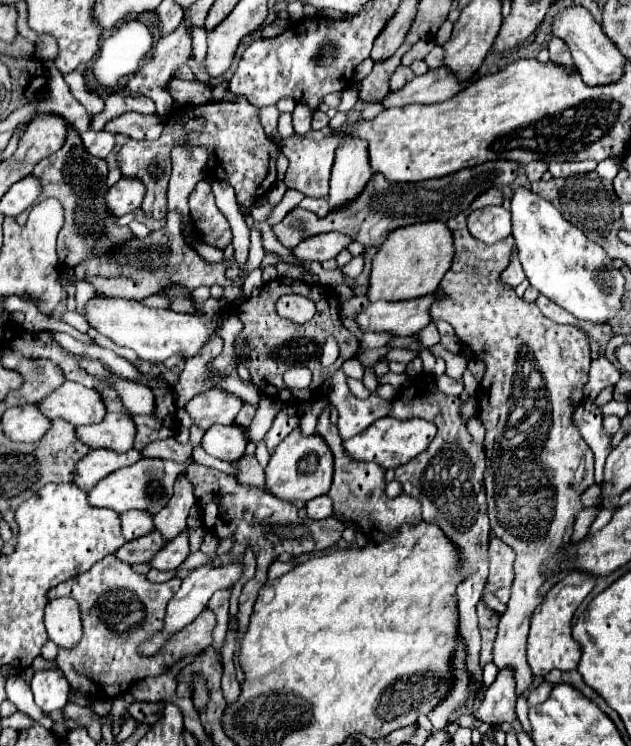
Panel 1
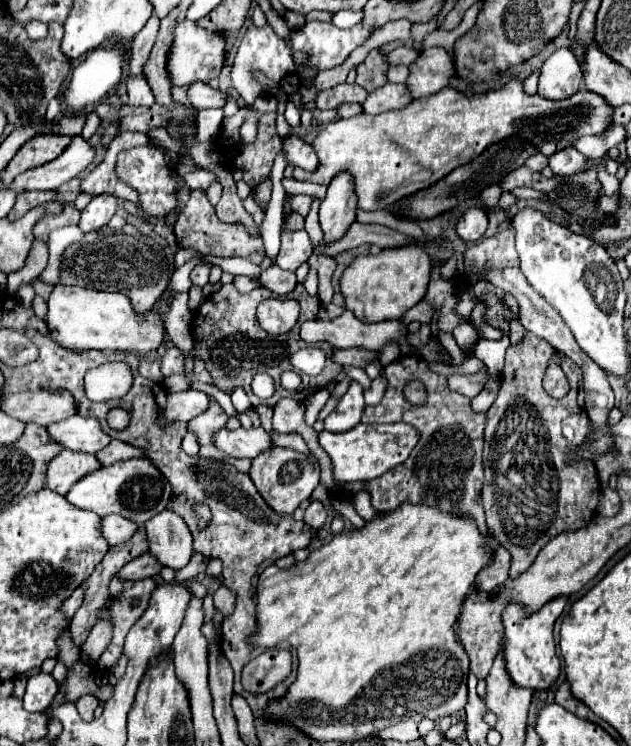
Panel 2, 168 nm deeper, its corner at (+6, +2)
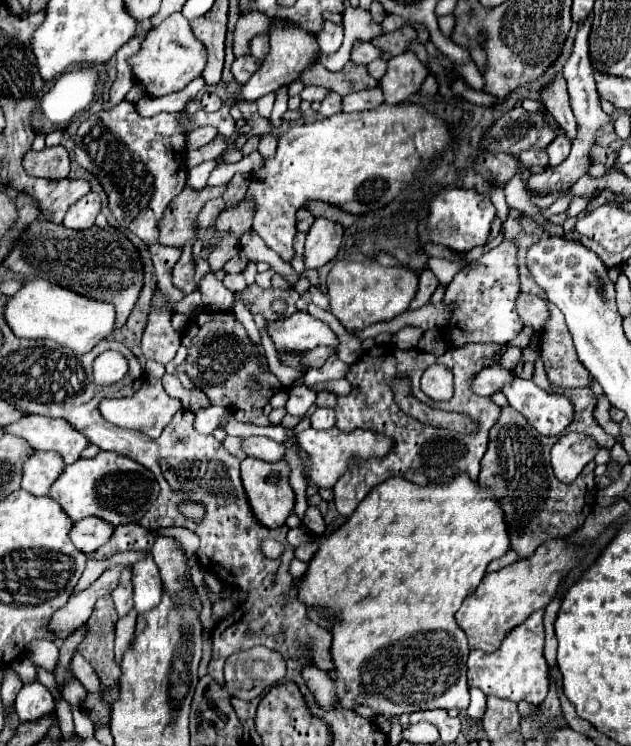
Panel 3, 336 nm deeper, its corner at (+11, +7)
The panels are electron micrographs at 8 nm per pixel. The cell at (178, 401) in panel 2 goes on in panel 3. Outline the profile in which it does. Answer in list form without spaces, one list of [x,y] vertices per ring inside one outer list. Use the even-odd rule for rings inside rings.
[[[144,379],[142,387],[132,395],[132,397],[120,397],[120,399],[102,399],[100,401],[100,413],[102,417],[122,429],[134,429],[134,431],[142,431],[150,437],[158,437],[162,433],[162,429],[170,423],[172,415],[176,411],[182,409],[182,403],[174,397],[170,397],[164,391],[164,385],[160,379]]]

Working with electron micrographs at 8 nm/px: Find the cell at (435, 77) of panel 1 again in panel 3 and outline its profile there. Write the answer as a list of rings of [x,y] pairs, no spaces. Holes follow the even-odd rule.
[[[374,87],[372,91],[360,91],[360,93],[346,95],[344,101],[342,101],[342,111],[344,113],[366,111],[366,109],[374,109],[382,103],[384,103],[384,95],[380,95],[380,89]]]

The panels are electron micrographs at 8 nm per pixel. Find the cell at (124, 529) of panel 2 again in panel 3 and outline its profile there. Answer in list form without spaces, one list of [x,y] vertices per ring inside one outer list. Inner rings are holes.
[[[80,519],[72,525],[70,539],[78,551],[90,555],[112,537],[112,531],[114,529],[108,527],[108,523],[102,519]]]

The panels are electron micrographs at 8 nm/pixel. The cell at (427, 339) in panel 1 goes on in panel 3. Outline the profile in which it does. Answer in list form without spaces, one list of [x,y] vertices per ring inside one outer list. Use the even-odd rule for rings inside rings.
[[[404,327],[400,329],[394,337],[392,337],[392,343],[398,347],[398,349],[414,349],[418,345],[422,337],[422,329],[418,327]]]

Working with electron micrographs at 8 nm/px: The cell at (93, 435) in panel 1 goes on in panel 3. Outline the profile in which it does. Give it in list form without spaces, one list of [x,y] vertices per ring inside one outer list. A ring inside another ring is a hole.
[[[40,415],[22,417],[4,427],[4,433],[24,439],[34,451],[58,453],[64,463],[74,463],[88,445],[88,439],[84,439],[80,431],[72,431],[72,427],[62,423],[62,419],[44,419]]]

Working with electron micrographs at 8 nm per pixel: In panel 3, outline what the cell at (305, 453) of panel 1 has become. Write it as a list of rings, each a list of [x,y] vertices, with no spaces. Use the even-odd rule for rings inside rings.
[[[246,457],[240,465],[240,477],[242,477],[242,485],[248,497],[248,505],[252,507],[252,515],[256,517],[256,521],[268,529],[276,529],[280,525],[286,523],[288,515],[294,509],[294,491],[288,483],[288,465],[284,461],[280,463],[262,463],[258,459]]]

